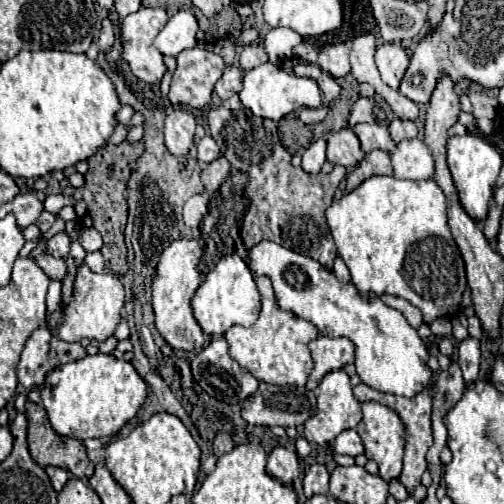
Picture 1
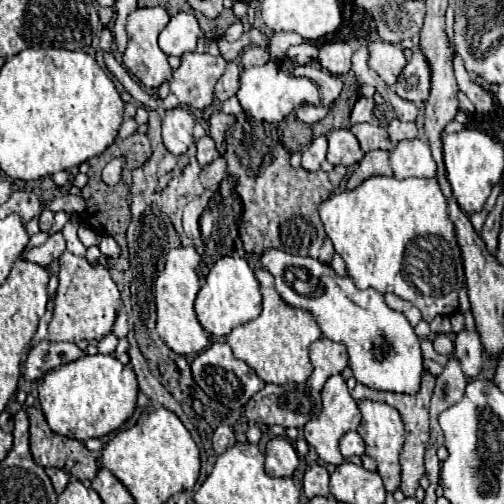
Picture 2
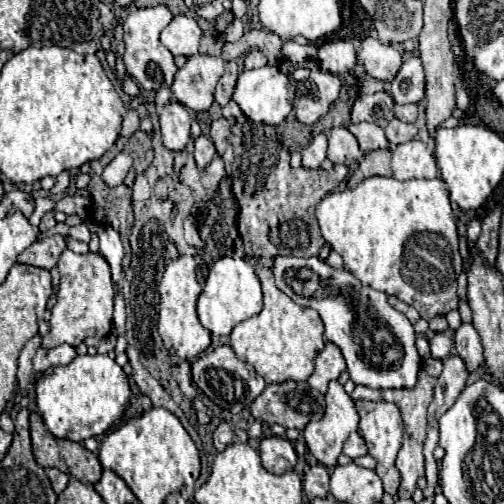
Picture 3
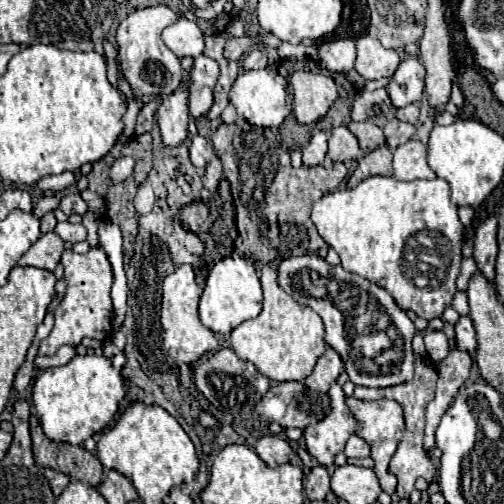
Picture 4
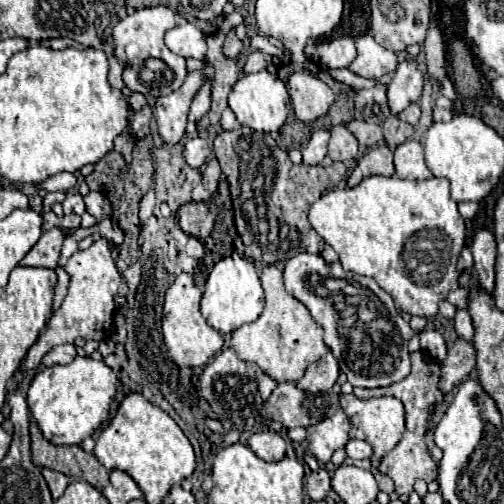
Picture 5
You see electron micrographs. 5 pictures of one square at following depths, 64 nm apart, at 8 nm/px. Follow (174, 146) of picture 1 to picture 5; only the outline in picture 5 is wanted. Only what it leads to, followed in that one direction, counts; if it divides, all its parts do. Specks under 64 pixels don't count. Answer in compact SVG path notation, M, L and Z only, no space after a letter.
M196 70L186 76L186 82L172 94L160 96L156 100L154 118L158 122L158 132L166 144L176 144L186 132L186 116L192 98L206 80L214 78L214 70Z

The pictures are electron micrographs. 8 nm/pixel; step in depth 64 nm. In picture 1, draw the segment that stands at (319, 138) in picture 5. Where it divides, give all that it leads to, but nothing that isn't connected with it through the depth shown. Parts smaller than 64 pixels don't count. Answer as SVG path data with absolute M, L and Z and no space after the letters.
M320 138L320 140L314 140L310 144L310 148L304 152L304 156L302 156L302 168L308 174L318 174L324 162L326 162L326 140Z

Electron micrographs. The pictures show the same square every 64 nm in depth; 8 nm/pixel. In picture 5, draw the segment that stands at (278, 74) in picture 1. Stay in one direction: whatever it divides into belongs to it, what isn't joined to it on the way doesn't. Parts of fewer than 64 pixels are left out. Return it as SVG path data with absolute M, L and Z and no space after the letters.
M266 70L256 72L256 74L244 74L234 84L234 88L228 96L228 102L230 102L230 108L232 108L232 112L236 114L236 118L242 126L248 126L256 132L272 134L272 136L278 134L278 130L286 122L288 114L292 112L290 96L288 96L288 90L286 90L284 82L276 74L270 74Z

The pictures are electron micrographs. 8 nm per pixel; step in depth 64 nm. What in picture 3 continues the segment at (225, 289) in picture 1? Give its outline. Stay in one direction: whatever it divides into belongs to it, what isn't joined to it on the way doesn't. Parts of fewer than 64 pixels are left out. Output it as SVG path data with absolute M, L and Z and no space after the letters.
M237 256L222 257L210 270L206 286L198 298L198 316L204 328L214 336L230 336L232 328L246 318L256 316L262 310L262 290L260 280L254 274L254 266Z

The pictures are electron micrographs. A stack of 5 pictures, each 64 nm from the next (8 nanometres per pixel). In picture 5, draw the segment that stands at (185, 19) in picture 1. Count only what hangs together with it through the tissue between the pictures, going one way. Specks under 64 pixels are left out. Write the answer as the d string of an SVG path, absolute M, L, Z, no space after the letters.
M190 22L176 26L164 36L166 46L184 58L204 58L206 56L206 36Z

